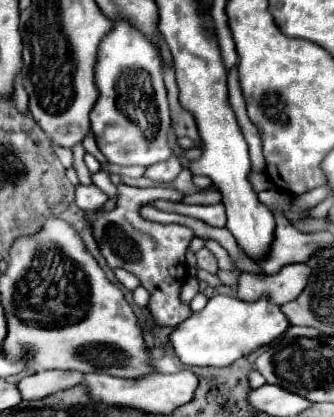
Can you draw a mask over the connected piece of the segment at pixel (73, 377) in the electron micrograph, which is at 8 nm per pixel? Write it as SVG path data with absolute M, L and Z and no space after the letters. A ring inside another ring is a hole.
M45 370L33 376L23 378L17 386L23 400L39 400L47 394L55 394L59 390L67 390L75 384L83 382L81 372L59 372L59 370Z

